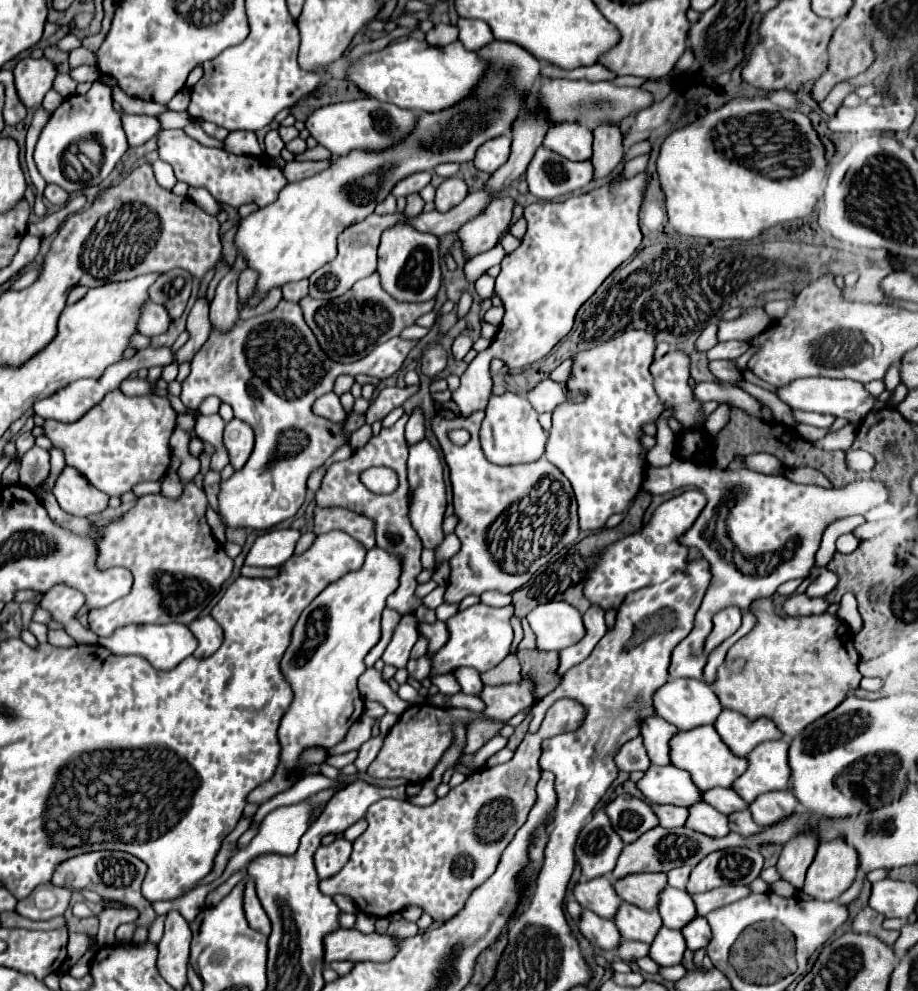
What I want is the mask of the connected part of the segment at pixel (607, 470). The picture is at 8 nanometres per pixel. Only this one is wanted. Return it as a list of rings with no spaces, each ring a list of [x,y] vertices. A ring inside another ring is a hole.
[[[624,331],[606,343],[574,355],[568,387],[572,393],[588,393],[588,399],[556,409],[546,443],[546,459],[572,483],[578,501],[580,531],[602,529],[604,521],[614,513],[624,513],[640,491],[646,469],[640,427],[654,423],[664,411],[650,375],[654,349],[656,341],[652,333]]]

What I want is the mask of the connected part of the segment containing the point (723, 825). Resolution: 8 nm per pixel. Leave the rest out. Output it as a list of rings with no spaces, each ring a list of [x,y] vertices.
[[[698,801],[696,805],[688,807],[686,827],[700,831],[704,835],[712,835],[712,837],[724,837],[730,831],[728,829],[728,817],[718,813],[716,809],[712,809],[704,801]]]

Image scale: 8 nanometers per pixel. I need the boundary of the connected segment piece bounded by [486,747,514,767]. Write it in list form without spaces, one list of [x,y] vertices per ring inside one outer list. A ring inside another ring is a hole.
[[[504,747],[504,749],[500,749],[498,753],[494,753],[488,761],[486,761],[486,767],[494,767],[494,765],[500,765],[500,763],[506,763],[506,761],[510,761],[512,759],[512,751],[508,749],[508,747]]]

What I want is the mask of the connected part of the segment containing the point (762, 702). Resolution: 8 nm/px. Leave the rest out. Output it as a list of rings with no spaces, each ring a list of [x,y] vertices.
[[[770,599],[754,601],[752,611],[758,615],[758,621],[748,635],[738,639],[728,649],[728,655],[714,681],[714,693],[720,699],[722,707],[736,709],[752,721],[766,717],[774,721],[774,725],[784,733],[786,739],[792,739],[806,725],[840,705],[840,701],[846,699],[848,691],[858,687],[862,679],[858,671],[860,655],[852,645],[852,633],[848,633],[848,629],[844,629],[844,625],[840,625],[840,621],[836,621],[836,617],[830,613],[812,617],[782,617],[774,613]]]

